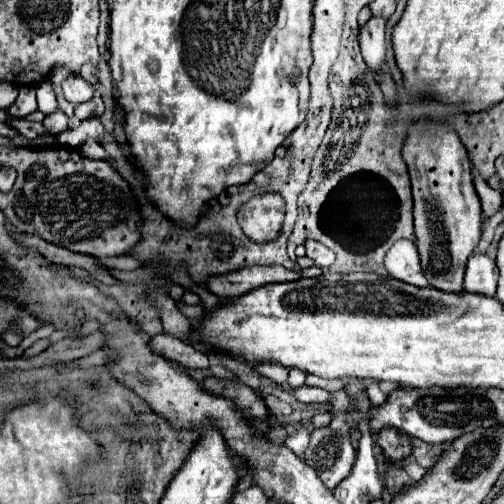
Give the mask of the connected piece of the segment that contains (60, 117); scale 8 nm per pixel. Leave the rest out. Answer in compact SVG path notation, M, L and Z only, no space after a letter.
M54 111L50 115L46 115L44 119L44 127L48 127L50 133L58 133L64 131L68 127L68 117L62 111Z

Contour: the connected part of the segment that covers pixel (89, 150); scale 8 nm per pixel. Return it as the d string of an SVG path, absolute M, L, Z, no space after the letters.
M86 139L81 144L83 145L77 147L80 154L90 158L104 159L104 149L96 140Z

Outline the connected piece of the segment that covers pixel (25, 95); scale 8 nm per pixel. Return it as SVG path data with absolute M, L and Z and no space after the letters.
M22 87L18 99L12 103L12 107L8 107L8 113L10 113L10 117L20 119L20 117L26 117L26 115L34 113L36 109L38 109L38 103L36 103L34 87Z

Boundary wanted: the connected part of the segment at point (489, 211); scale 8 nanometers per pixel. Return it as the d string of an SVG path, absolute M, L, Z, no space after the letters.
M474 173L474 187L476 187L476 191L478 191L478 197L480 197L480 201L482 201L482 211L484 211L484 215L494 215L498 209L500 209L500 205L502 205L502 195L498 193L498 191L494 191L484 179L482 179L482 175L480 173Z

